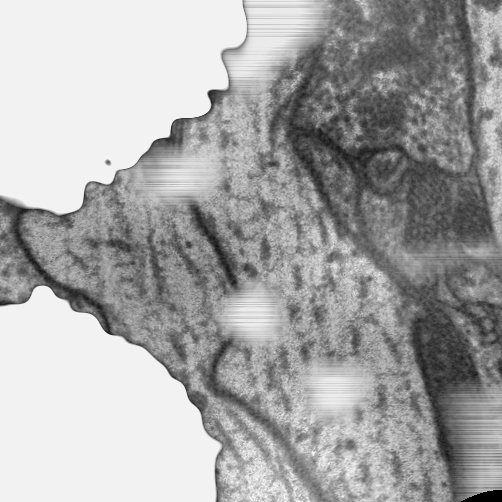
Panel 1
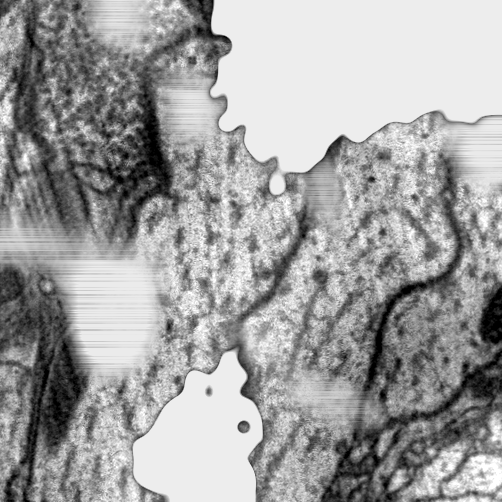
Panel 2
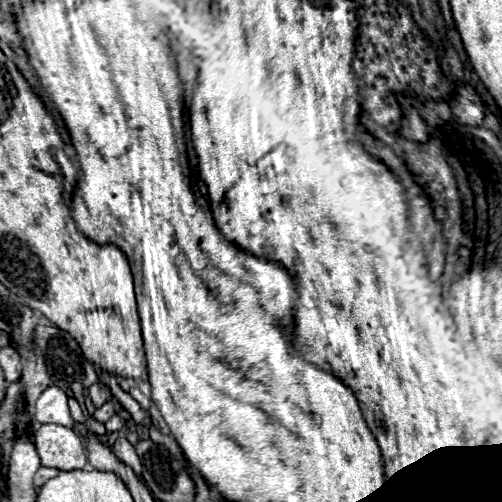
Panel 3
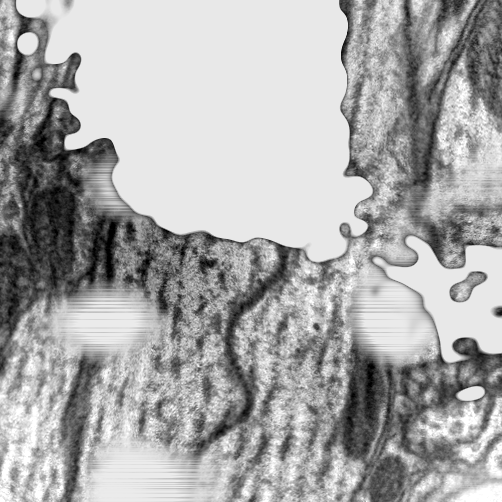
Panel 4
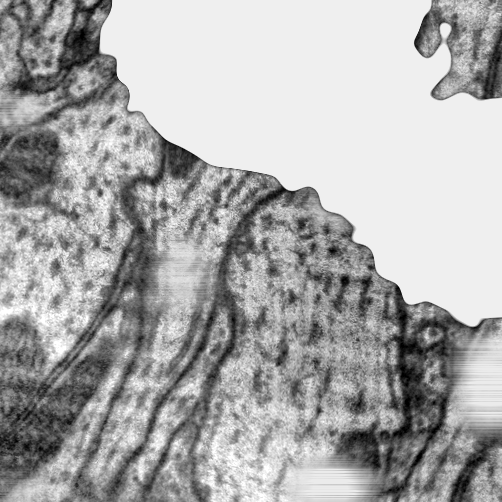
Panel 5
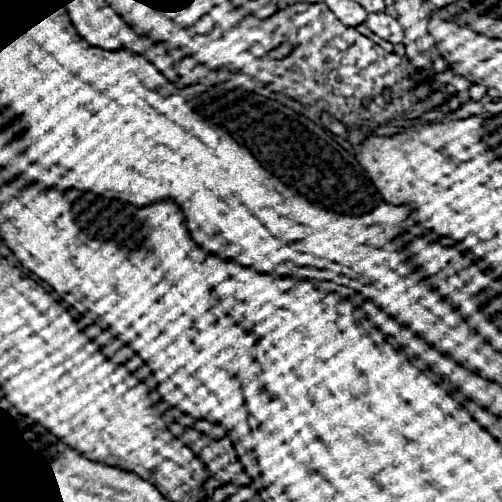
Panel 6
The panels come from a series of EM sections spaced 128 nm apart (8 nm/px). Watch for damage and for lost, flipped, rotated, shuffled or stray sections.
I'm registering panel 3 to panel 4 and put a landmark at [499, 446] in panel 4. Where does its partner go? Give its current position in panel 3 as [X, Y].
[66, 441]

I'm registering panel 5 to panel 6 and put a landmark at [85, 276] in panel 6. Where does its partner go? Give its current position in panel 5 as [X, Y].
[455, 86]

